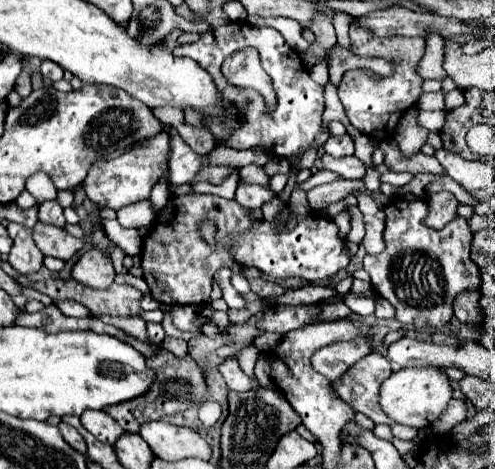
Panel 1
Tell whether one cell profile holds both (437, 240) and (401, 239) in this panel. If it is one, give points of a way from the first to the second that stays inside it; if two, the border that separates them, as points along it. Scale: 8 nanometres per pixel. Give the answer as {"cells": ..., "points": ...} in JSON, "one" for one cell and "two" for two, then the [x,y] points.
{"cells":"one","points":[[433,245]]}

